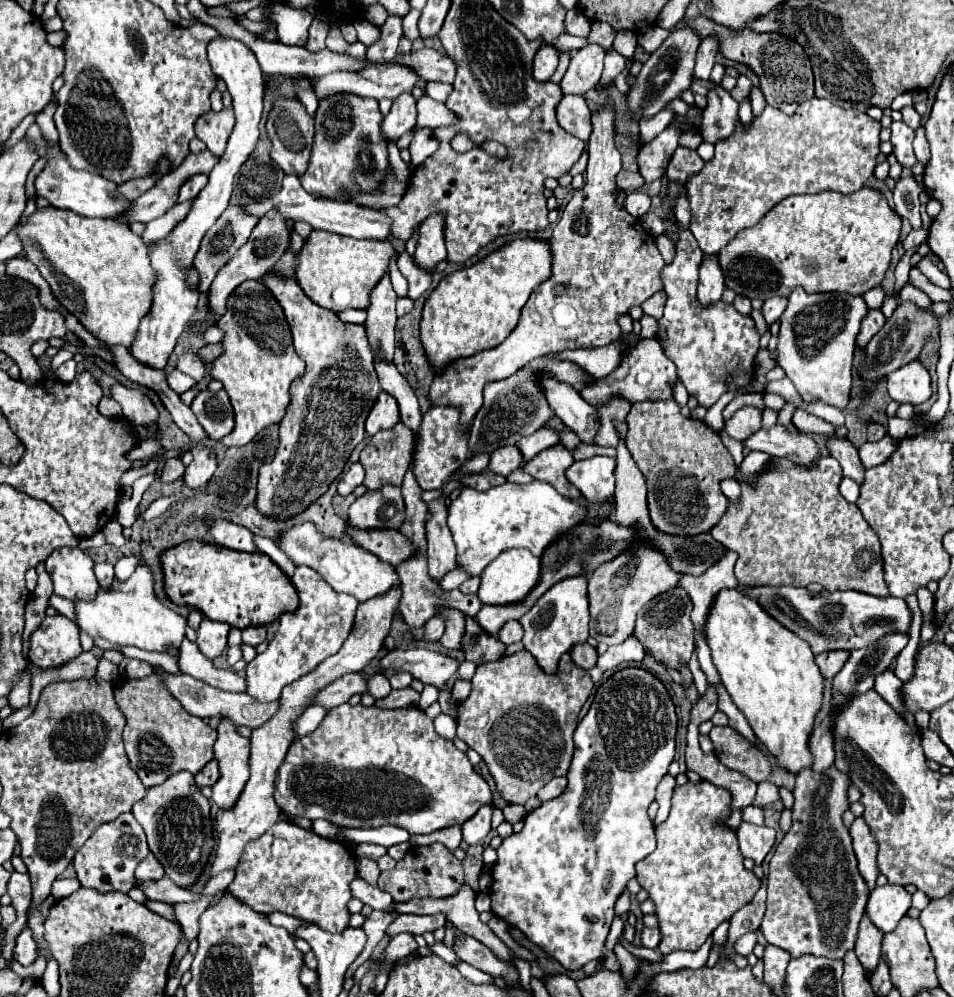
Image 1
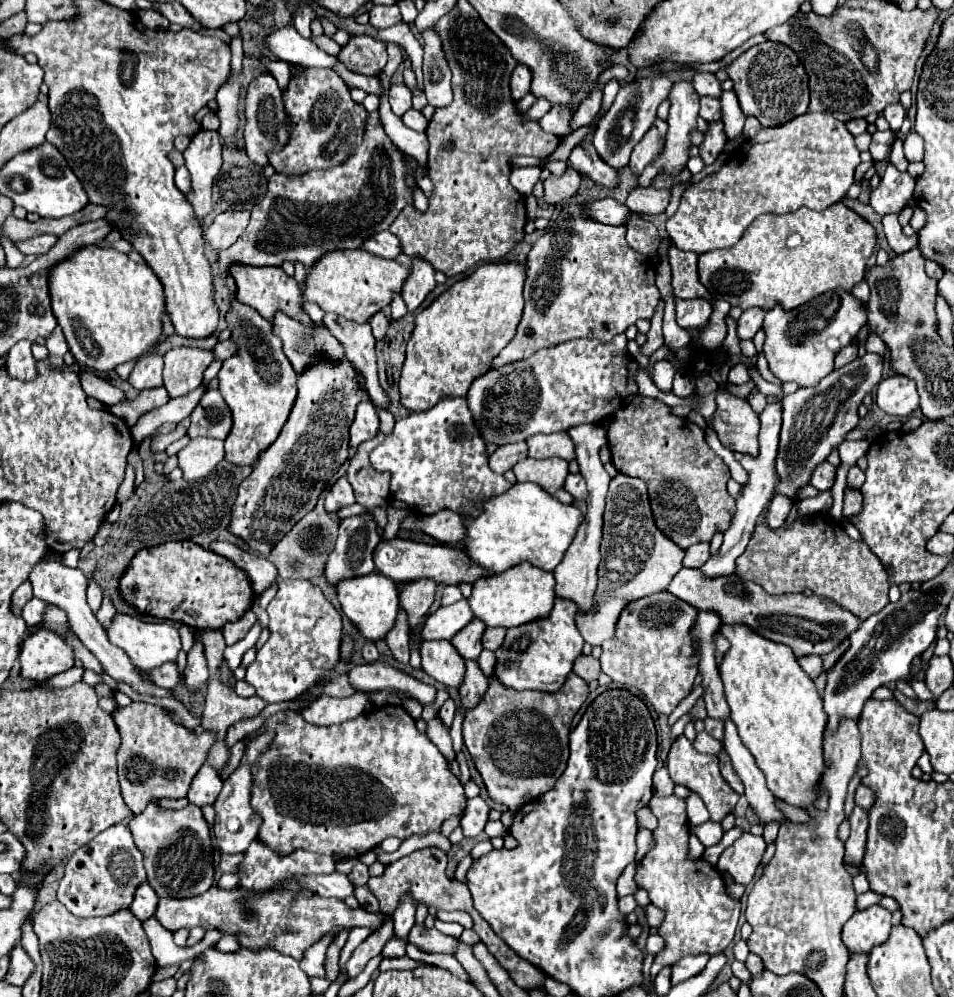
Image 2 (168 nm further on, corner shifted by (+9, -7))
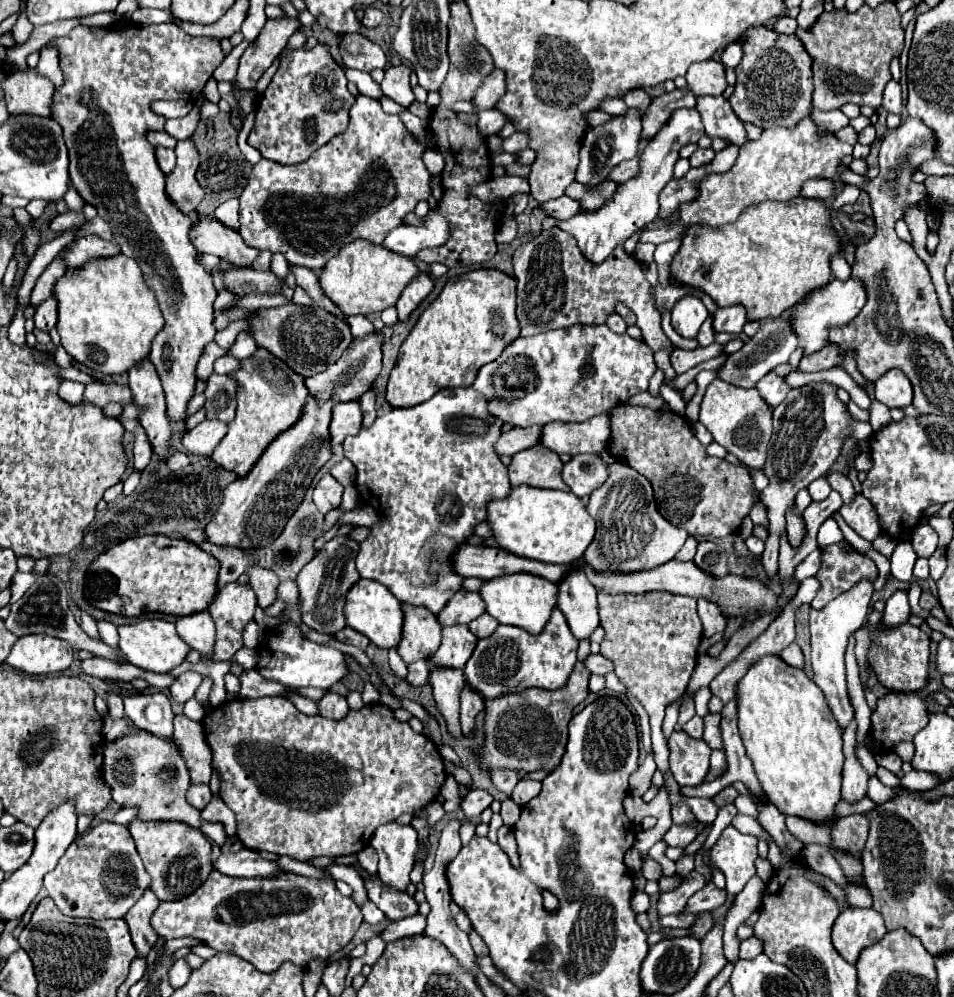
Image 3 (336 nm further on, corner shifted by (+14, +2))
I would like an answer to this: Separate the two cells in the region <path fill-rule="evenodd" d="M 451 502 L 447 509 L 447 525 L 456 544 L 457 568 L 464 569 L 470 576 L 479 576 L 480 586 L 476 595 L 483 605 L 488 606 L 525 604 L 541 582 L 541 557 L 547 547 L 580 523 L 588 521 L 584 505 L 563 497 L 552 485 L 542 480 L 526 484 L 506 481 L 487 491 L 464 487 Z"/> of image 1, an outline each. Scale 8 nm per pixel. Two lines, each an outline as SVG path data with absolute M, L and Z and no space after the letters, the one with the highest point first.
M506 481L487 491L464 487L447 509L447 525L456 544L457 568L480 576L500 553L512 548L529 549L541 558L544 551L580 523L587 522L584 505L560 495L546 481L519 484Z
M512 548L500 553L492 563L484 568L479 578L480 586L476 595L483 605L525 604L533 590L541 582L541 558L534 556L529 549Z

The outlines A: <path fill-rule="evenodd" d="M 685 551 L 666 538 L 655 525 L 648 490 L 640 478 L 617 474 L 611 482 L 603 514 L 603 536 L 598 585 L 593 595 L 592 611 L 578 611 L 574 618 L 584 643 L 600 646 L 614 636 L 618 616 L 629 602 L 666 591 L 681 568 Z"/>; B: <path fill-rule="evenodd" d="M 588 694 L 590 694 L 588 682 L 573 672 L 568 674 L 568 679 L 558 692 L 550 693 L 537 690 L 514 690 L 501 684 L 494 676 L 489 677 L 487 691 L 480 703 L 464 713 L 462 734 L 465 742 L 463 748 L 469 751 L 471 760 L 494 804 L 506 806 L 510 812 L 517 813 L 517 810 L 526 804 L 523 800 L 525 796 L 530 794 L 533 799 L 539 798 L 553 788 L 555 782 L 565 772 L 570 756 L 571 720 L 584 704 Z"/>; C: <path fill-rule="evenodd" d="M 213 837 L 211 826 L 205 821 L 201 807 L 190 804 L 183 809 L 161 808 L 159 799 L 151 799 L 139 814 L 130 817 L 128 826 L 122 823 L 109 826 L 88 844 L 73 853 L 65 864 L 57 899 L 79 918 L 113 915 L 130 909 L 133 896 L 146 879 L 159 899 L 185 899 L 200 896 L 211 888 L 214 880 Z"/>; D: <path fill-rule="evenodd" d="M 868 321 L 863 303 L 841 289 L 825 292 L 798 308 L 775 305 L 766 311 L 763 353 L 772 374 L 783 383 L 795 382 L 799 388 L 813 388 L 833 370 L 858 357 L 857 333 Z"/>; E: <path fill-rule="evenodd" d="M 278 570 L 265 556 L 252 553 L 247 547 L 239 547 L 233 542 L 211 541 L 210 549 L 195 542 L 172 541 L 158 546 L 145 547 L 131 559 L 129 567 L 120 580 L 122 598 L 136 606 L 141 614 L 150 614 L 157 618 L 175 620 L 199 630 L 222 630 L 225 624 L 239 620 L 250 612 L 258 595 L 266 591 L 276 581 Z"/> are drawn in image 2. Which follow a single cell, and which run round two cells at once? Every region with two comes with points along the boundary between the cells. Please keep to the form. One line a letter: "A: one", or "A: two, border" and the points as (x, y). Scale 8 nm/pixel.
A: one
B: one
C: two, border (128, 826), (133, 843), (142, 856), (146, 878)
D: two, border (853, 342), (851, 341), (846, 344), (834, 356), (833, 363), (835, 369)
E: two, border (209, 549), (230, 559), (240, 568), (248, 577), (252, 588), (258, 594)

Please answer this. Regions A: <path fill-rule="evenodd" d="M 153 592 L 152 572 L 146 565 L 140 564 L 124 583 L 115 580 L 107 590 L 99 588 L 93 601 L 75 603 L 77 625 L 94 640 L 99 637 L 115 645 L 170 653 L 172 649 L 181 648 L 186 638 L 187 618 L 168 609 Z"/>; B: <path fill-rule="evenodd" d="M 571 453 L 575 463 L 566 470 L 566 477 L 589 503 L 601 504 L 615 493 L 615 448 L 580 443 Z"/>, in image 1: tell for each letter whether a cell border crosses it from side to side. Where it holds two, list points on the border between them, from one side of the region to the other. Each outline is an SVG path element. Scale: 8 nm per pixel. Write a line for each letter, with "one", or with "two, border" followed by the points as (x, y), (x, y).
A: one
B: two, border (614, 457), (594, 455), (575, 461)

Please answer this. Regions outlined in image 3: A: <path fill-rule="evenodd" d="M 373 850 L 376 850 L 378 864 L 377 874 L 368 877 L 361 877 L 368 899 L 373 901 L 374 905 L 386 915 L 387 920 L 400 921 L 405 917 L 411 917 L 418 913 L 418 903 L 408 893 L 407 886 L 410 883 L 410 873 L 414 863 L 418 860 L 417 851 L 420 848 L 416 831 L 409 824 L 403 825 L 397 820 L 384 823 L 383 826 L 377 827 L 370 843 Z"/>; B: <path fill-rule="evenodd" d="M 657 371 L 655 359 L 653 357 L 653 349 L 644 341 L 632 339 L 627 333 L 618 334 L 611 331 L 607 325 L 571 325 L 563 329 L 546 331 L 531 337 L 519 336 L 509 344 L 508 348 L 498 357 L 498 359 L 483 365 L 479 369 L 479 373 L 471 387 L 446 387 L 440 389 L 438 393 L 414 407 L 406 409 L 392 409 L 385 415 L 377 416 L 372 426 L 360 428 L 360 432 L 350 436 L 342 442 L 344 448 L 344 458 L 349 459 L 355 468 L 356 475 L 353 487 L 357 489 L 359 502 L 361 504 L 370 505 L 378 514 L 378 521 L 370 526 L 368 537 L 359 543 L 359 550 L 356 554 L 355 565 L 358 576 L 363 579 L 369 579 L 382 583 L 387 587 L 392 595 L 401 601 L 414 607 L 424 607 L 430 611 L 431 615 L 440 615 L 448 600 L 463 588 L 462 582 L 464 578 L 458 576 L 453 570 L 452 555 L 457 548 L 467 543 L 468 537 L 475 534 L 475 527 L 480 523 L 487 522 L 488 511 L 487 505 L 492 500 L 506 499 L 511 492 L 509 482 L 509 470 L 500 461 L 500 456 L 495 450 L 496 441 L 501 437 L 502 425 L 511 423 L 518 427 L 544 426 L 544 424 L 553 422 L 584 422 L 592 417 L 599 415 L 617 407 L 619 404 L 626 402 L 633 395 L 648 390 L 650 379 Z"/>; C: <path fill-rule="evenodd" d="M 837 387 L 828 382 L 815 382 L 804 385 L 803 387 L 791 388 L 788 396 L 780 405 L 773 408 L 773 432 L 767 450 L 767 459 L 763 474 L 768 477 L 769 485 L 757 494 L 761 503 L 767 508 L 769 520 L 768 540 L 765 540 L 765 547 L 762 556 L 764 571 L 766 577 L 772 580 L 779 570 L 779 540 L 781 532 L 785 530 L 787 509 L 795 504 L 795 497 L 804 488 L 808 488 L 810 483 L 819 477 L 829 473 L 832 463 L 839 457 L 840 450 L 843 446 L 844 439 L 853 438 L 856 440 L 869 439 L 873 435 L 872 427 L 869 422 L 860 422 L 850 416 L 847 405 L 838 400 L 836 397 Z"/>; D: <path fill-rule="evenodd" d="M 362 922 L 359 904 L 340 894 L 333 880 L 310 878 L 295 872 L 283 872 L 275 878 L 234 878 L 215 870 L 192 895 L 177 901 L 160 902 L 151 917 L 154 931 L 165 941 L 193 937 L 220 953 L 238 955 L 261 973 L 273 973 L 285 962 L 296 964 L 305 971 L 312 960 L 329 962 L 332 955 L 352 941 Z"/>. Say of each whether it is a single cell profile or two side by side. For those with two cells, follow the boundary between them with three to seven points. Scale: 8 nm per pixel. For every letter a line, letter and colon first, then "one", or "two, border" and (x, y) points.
A: two, border (376, 874), (382, 881), (394, 889), (405, 892)
B: two, border (472, 386), (487, 399), (487, 408), (504, 423)
C: one
D: one

